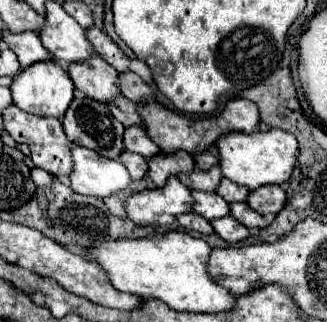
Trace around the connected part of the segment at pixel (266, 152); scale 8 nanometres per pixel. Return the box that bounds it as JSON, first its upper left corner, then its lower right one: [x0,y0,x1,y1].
[216,129,298,191]

